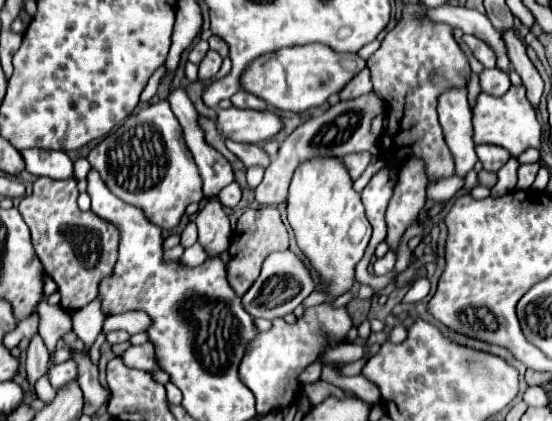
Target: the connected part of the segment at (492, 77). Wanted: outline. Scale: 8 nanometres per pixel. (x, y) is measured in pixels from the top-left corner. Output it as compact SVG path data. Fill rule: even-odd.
M499 68L483 70L479 74L479 78L481 78L481 90L491 94L491 96L503 96L509 90L509 86L511 86L509 76L505 72L501 72Z

